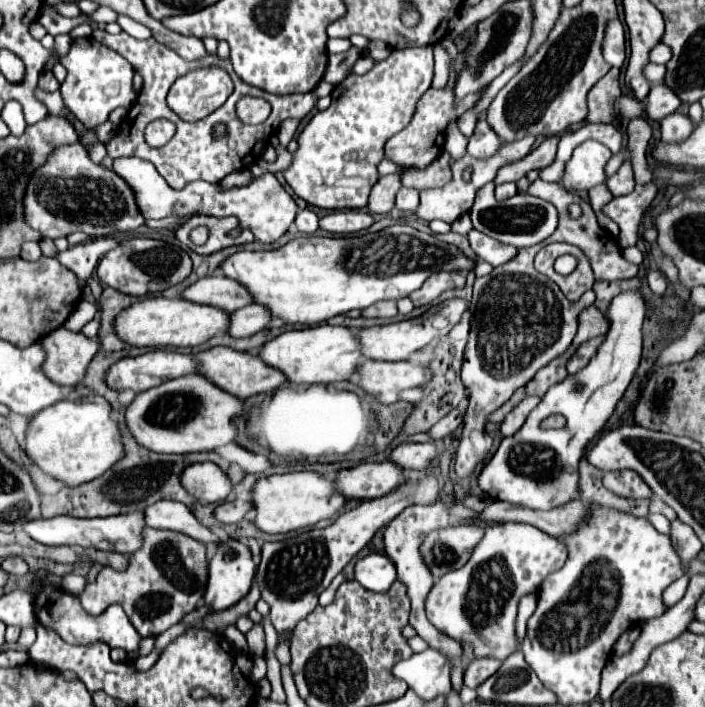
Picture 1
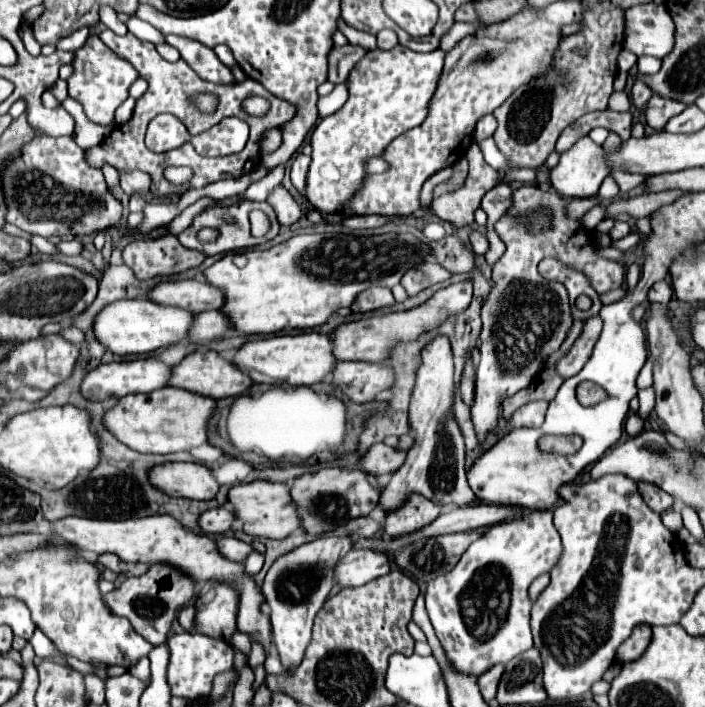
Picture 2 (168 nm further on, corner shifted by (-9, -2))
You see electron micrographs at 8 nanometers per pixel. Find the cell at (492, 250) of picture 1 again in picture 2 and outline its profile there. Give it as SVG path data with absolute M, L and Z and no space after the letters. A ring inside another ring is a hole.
M473 230L473 232L471 232L469 244L471 244L473 252L479 254L479 256L487 254L487 250L489 250L489 240L487 240L487 236L485 236L481 230Z

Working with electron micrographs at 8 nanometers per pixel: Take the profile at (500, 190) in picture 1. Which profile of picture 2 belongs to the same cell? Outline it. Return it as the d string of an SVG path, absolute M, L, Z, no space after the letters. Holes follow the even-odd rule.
M509 182L495 186L493 190L489 190L483 200L481 200L481 208L487 212L489 216L489 224L493 226L499 218L503 218L513 206L513 188Z

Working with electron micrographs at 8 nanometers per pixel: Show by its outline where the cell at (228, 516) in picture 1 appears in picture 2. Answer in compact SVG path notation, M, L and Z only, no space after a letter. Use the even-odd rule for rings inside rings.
M223 506L223 508L211 508L211 510L203 512L199 518L199 526L205 534L223 534L233 528L235 520L237 518L235 518L233 510L229 506Z

